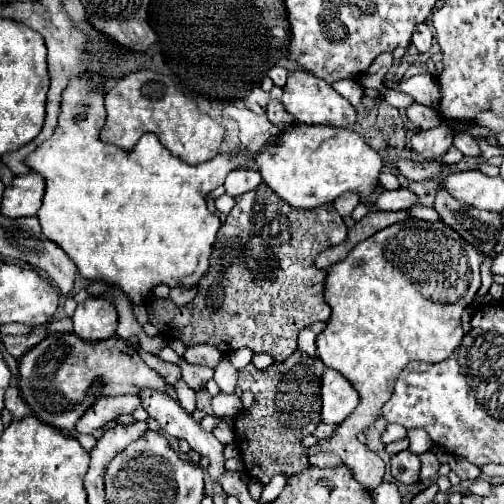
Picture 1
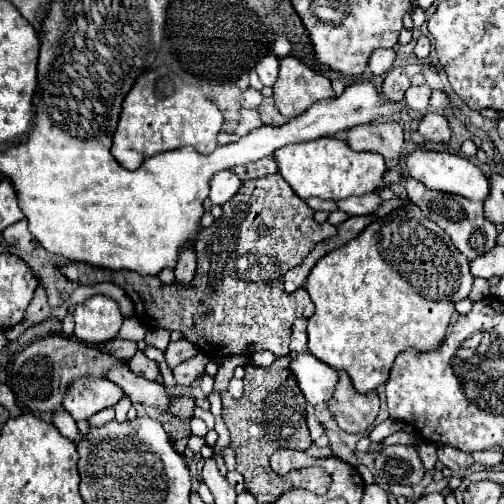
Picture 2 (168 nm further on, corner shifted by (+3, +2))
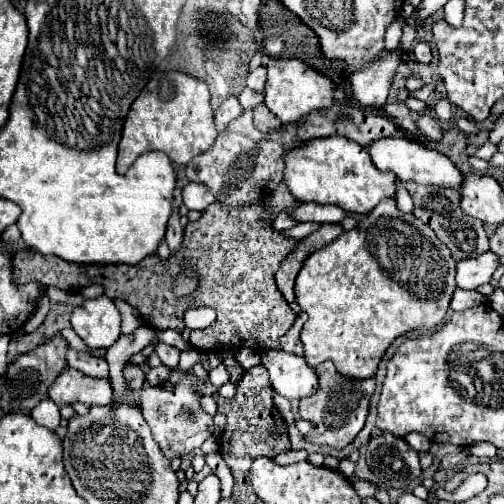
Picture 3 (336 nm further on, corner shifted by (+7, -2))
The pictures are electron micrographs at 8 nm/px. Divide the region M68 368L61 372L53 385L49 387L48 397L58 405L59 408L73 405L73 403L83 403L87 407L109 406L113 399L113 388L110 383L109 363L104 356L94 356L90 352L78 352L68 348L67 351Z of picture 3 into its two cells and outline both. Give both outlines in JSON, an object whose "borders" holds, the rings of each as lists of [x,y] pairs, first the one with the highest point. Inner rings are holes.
{"borders":[[[[68,348],[66,356],[68,367],[89,377],[110,380],[109,363],[104,356],[94,356],[90,352],[78,352],[71,348]]],[[[71,367],[61,372],[48,390],[48,397],[59,408],[73,403],[83,403],[87,407],[109,406],[114,400],[113,394],[110,380],[89,377]]]]}

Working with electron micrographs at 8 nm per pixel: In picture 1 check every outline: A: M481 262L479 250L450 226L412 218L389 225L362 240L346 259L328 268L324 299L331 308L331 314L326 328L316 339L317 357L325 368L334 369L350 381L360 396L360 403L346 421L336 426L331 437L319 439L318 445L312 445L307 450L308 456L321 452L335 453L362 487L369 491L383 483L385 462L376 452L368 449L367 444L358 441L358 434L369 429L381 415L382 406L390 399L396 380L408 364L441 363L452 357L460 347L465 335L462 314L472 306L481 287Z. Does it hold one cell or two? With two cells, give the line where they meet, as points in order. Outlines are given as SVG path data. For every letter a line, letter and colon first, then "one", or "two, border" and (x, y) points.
A: one

